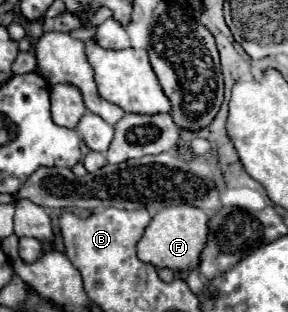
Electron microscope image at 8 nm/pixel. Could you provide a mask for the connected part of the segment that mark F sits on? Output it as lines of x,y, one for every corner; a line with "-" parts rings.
166,207
152,217
152,223
146,227
142,239
138,241
138,259
154,265
156,269
172,269
172,271
190,271
196,269
202,261
202,249
208,239
208,221
210,215
200,211
198,207

